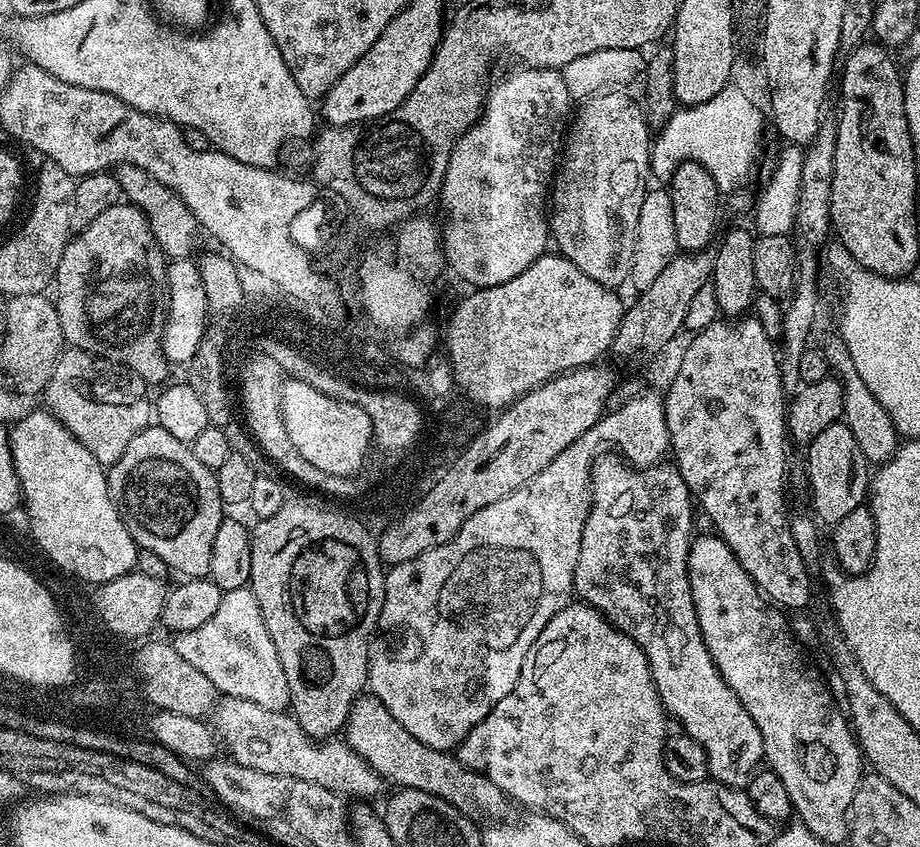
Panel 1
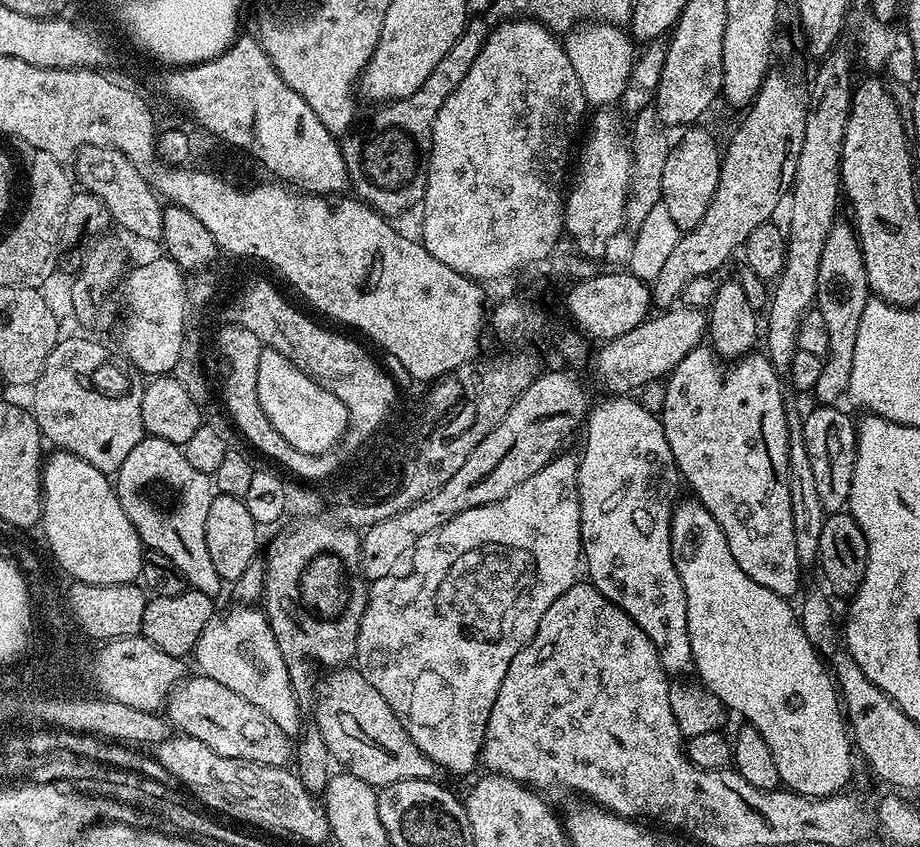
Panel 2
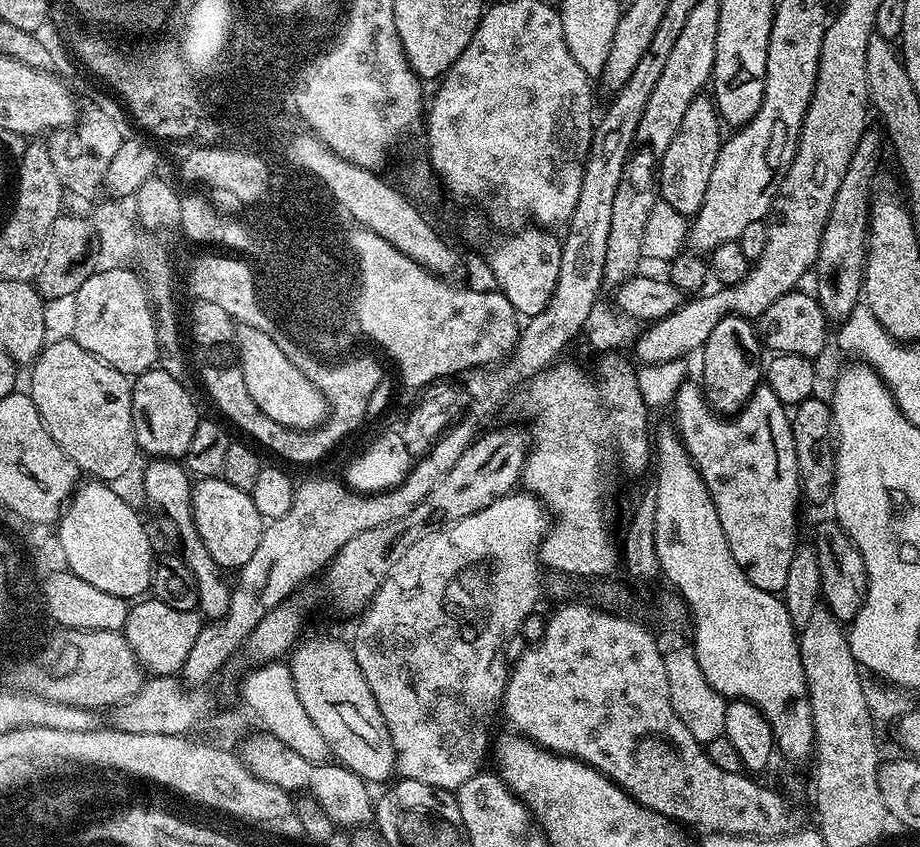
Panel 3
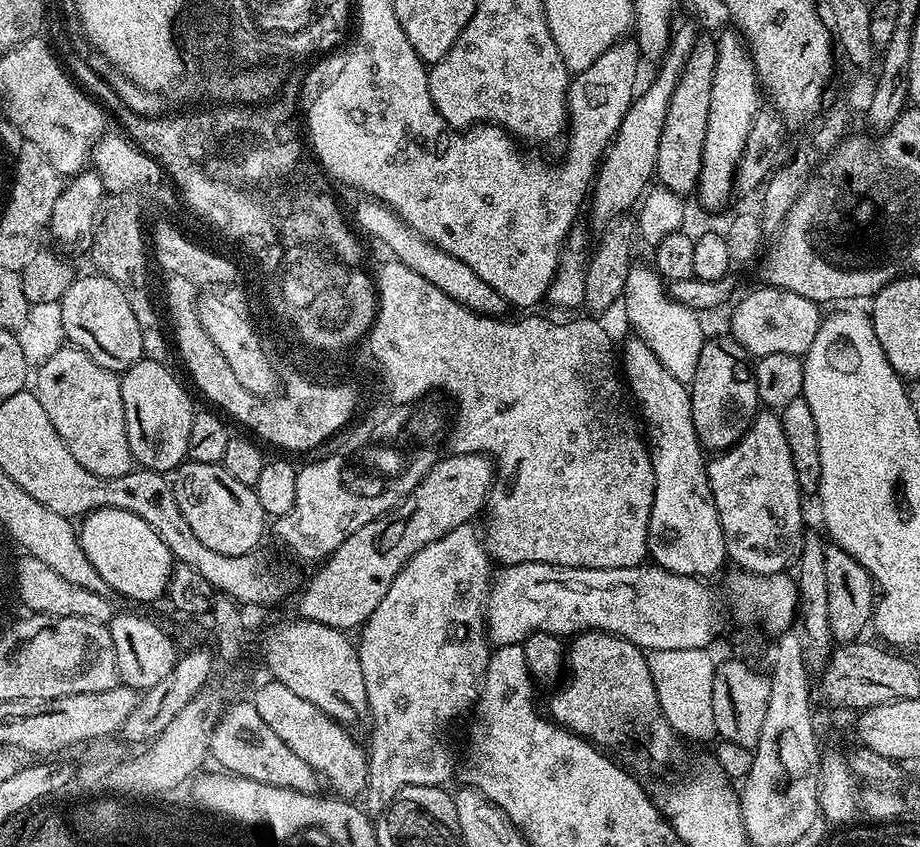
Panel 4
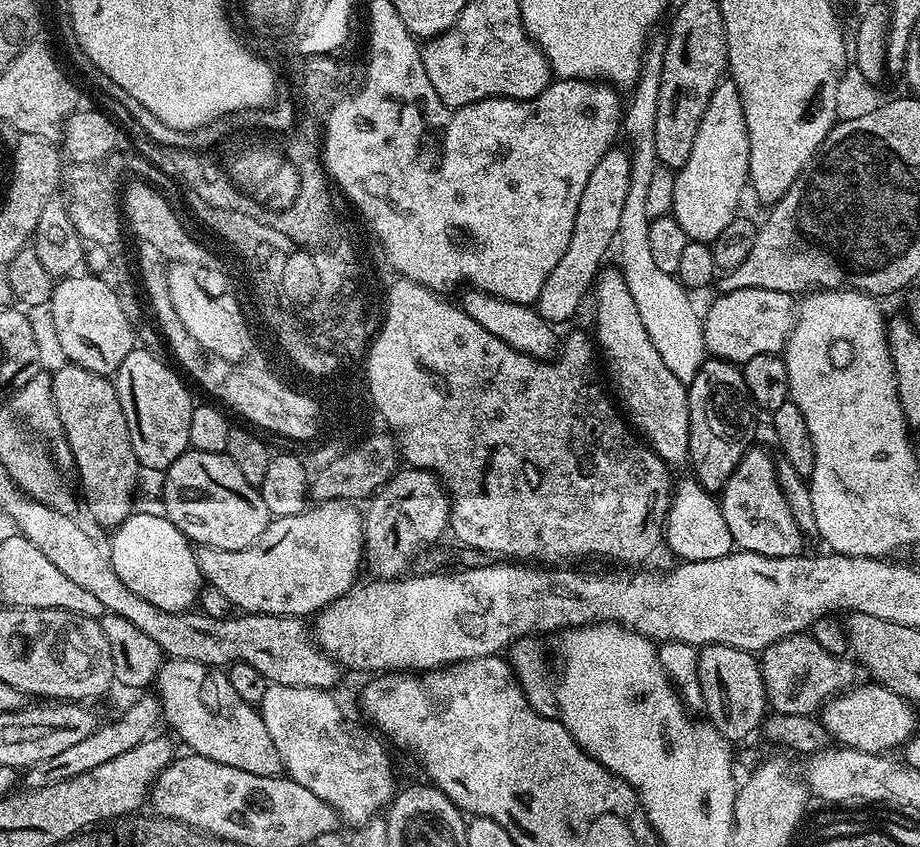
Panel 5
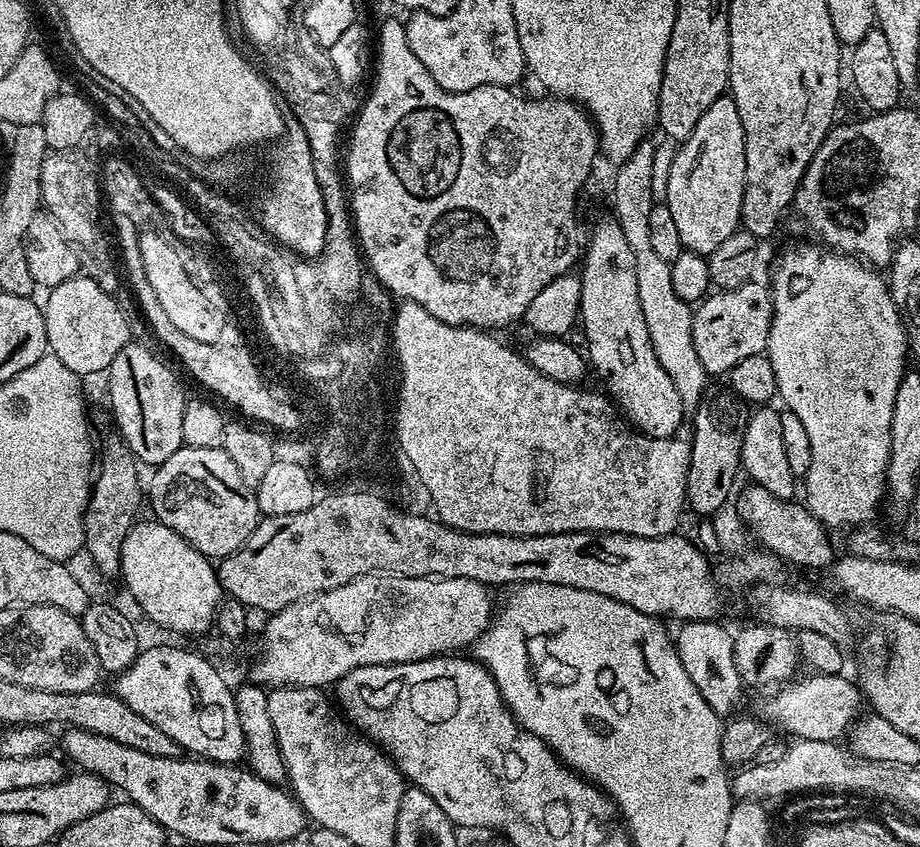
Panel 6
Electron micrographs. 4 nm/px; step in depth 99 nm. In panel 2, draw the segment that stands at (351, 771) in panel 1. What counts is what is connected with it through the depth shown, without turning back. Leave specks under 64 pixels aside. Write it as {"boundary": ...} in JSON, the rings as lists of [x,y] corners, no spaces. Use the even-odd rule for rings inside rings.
{"boundary":[[[191,676],[181,680],[168,696],[166,719],[177,733],[198,738],[198,742],[210,746],[214,754],[222,754],[222,758],[238,758],[279,768],[293,759],[293,741],[267,714],[262,714],[254,702],[246,702],[242,694],[234,694],[234,690],[222,686],[222,682],[214,682],[214,678]]]}

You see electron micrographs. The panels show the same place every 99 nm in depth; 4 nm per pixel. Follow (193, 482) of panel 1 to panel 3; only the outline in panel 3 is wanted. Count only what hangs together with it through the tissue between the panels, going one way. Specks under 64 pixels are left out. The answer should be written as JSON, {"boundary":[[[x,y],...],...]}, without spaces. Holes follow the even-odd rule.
{"boundary":[[[156,458],[151,463],[152,465],[144,472],[144,496],[154,511],[161,512],[168,519],[169,526],[176,531],[176,536],[180,539],[179,555],[184,557],[186,566],[190,566],[190,570],[194,570],[194,578],[198,582],[199,611],[209,621],[218,622],[230,606],[232,584],[224,577],[227,576],[225,569],[221,568],[218,562],[214,562],[214,558],[210,558],[210,550],[206,550],[196,529],[196,524],[192,521],[193,481],[183,463],[177,462],[175,459]]]}

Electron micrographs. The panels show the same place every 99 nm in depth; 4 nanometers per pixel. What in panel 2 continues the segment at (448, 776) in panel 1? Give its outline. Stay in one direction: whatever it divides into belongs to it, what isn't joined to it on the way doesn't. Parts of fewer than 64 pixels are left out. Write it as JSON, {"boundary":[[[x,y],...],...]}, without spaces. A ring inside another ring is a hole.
{"boundary":[[[345,666],[335,669],[328,678],[314,706],[314,724],[333,759],[341,767],[375,788],[398,781],[430,780],[435,777],[436,765],[418,750],[394,710],[359,671]]]}

